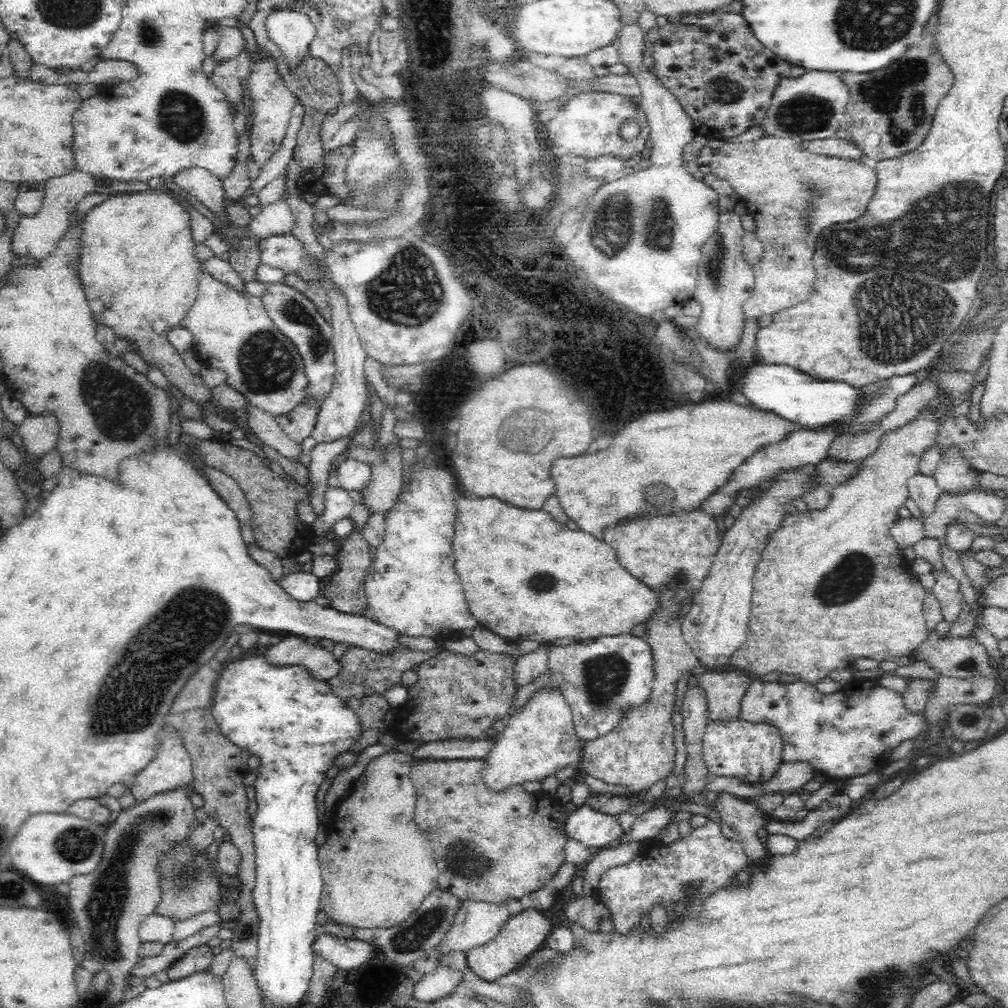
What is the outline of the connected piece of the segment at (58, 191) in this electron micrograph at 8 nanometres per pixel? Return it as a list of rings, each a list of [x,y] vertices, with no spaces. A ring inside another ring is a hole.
[[[74,167],[68,174],[52,178],[45,182],[43,191],[42,208],[30,217],[21,217],[16,227],[15,236],[12,240],[13,258],[20,256],[37,259],[44,257],[55,247],[67,228],[67,216],[75,208],[76,204],[86,195],[96,193],[100,189],[103,176],[92,172],[84,172]]]

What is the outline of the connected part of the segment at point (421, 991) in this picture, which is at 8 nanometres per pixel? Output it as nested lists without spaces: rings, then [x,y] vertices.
[[[447,965],[432,966],[429,973],[415,983],[413,998],[428,1003],[447,999],[462,981],[462,972]]]

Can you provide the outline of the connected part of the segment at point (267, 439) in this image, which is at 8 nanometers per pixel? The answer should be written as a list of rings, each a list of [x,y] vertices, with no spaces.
[[[245,399],[243,406],[248,414],[247,424],[265,447],[271,447],[286,459],[297,460],[303,453],[302,448],[294,443],[281,426],[276,422],[274,415]]]

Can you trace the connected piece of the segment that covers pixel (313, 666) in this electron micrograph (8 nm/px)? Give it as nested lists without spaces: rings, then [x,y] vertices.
[[[290,635],[290,638],[281,640],[276,645],[268,648],[263,654],[266,664],[273,667],[286,668],[300,666],[312,680],[327,681],[339,671],[339,661],[334,658],[332,651],[322,647],[320,644],[309,644],[302,637]]]

